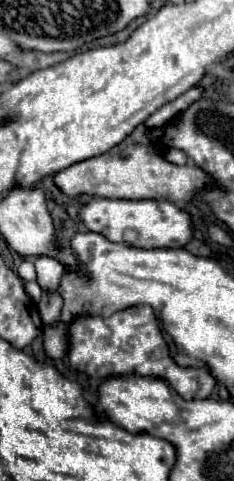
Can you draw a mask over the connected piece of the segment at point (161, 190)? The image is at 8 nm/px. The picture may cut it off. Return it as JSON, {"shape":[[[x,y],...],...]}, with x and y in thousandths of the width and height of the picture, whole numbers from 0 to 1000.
{"shape":[[[594,260],[534,293],[517,293],[509,301],[491,301],[483,310],[466,310],[440,322],[312,339],[303,347],[278,347],[261,356],[244,356],[226,364],[235,385],[295,410],[329,410],[329,405],[397,405],[397,410],[483,410],[483,414],[722,414],[722,418],[808,418],[859,389],[876,389],[893,380],[893,364],[876,364],[850,347],[833,343],[739,343],[722,335],[705,335],[662,306],[645,301],[645,293],[620,285],[620,260]]]}

